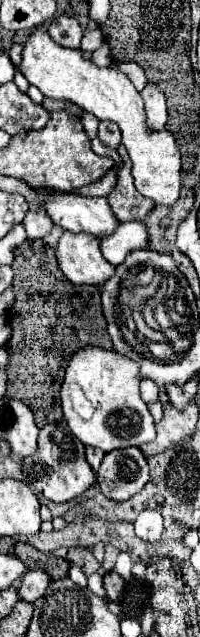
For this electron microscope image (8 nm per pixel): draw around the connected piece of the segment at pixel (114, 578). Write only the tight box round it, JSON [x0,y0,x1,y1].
[104,571,124,603]

